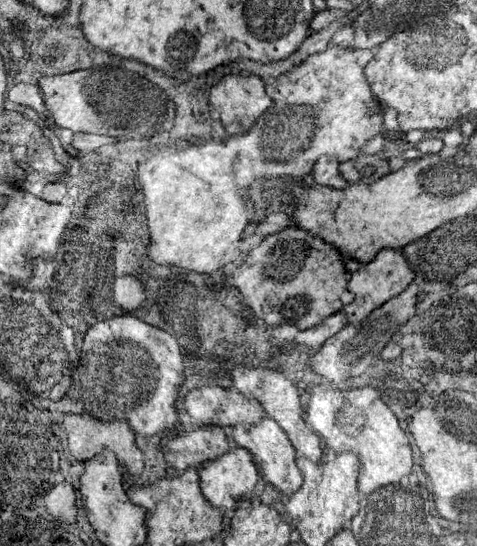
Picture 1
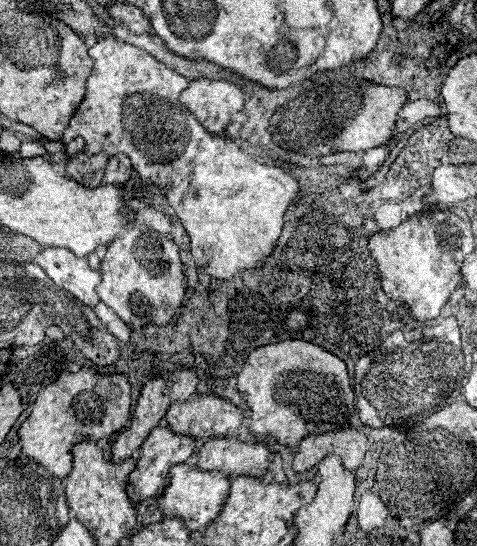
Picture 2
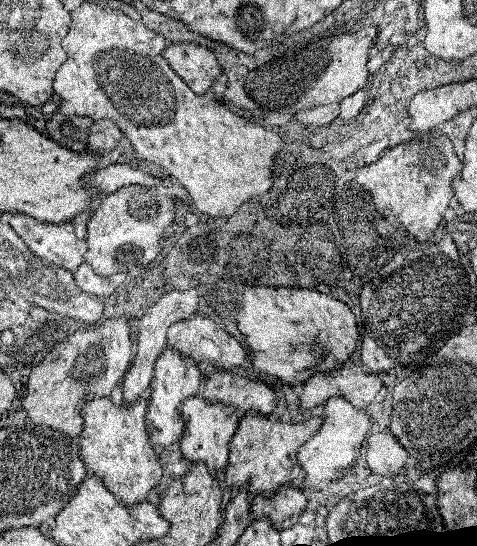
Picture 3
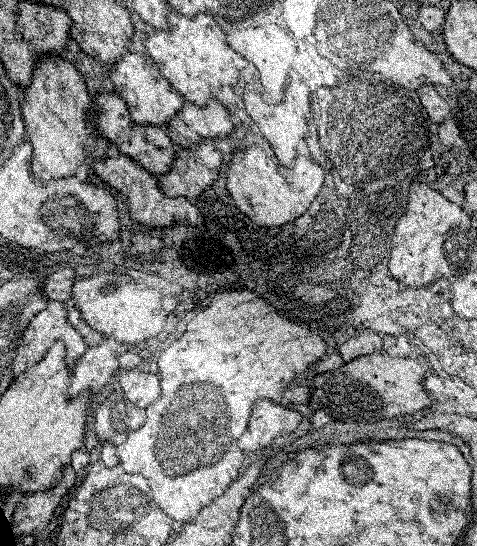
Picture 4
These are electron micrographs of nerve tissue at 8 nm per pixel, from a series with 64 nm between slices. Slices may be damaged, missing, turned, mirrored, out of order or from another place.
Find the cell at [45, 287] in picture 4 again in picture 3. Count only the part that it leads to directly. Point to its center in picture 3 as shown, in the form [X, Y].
[86, 280]

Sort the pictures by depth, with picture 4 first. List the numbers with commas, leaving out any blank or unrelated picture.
4, 3, 2, 1

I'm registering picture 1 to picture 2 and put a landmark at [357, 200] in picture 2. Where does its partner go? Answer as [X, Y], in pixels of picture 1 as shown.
[83, 175]

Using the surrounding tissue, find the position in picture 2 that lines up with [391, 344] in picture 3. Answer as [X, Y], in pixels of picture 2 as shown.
[382, 406]

